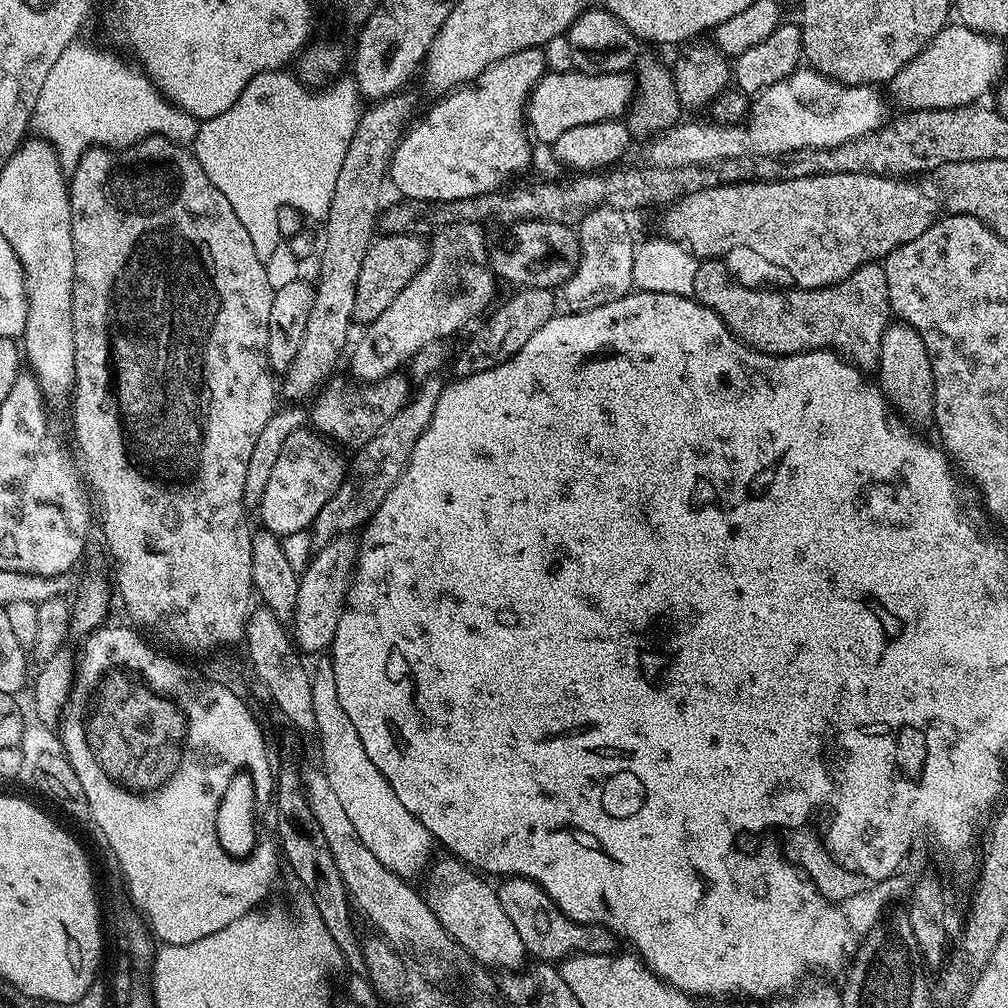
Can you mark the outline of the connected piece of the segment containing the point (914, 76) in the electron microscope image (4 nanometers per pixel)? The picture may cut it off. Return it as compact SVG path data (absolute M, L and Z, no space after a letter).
M952 22L940 29L890 77L892 96L911 109L963 108L971 105L1004 68L1004 48L999 39Z

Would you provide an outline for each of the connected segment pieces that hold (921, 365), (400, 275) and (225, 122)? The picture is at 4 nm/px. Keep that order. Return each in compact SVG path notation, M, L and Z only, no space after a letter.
M903 322L889 323L882 334L882 350L880 351L879 387L891 405L896 406L909 425L924 424L933 419L934 406L934 374L932 363L928 357L926 346L917 332L909 324Z
M384 234L373 239L369 244L366 254L362 258L362 270L358 274L358 286L356 287L356 311L354 313L361 325L367 326L373 320L378 319L382 310L398 298L398 294L411 282L412 276L424 263L426 255L425 241L420 241L412 234L391 235Z
M269 70L259 72L254 78L250 78L250 82L238 94L238 98L230 106L230 110L203 121L197 127L194 141L194 151L202 170L206 170L206 178L210 178L210 182L214 182L214 186L218 186L218 190L222 190L222 194L226 194L234 214L238 214L238 222L242 222L242 226L246 226L246 234L250 234L250 242L254 242L254 254L258 254L258 258L265 262L271 261L271 256L279 250L280 243L282 243L277 223L277 213L280 206L294 206L308 218L310 216L327 217L330 210L330 198L334 198L334 182L338 182L338 170L342 170L342 158L346 158L350 138L354 134L356 124L362 115L362 107L360 108L362 97L360 91L356 88L355 79L344 80L345 78L340 78L323 90L313 90L309 85L297 79L295 75L292 75L293 77L287 76L286 73L287 71L284 70Z

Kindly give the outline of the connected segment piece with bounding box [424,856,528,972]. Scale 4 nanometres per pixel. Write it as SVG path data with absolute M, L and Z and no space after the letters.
M452 856L431 865L428 875L425 901L443 926L449 937L461 949L480 963L479 965L502 966L506 972L521 971L528 960L522 938L502 908L499 891L493 888L463 861Z

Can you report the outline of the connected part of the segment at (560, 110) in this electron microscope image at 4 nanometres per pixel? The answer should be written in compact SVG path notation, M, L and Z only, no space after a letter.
M588 70L551 71L537 85L532 95L528 122L535 139L548 146L574 126L586 126L603 120L615 120L629 111L634 100L634 80L628 74L593 74Z

